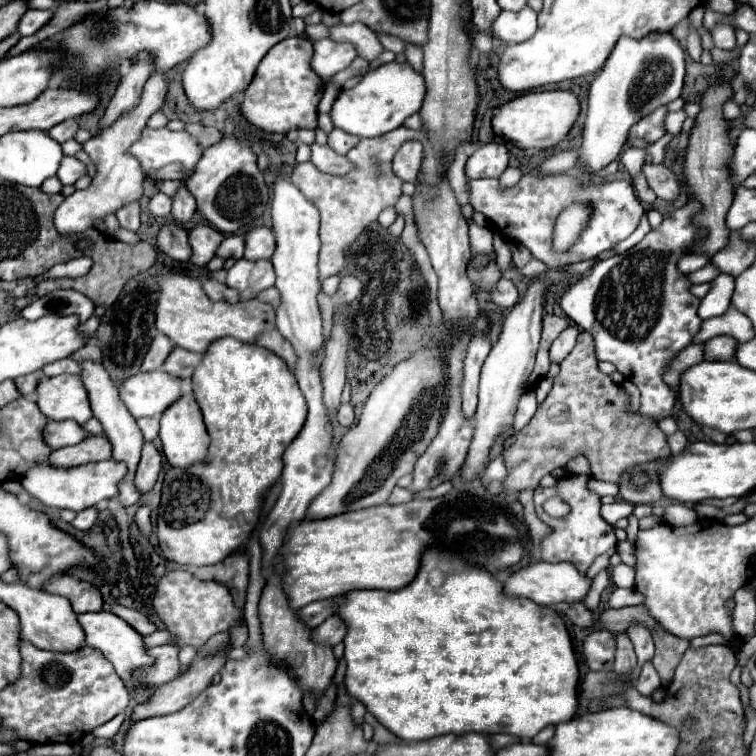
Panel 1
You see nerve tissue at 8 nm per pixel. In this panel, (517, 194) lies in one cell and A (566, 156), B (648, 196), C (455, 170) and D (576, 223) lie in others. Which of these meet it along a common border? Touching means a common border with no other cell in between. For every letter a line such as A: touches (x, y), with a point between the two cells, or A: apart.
A: touches (551, 172)
B: touches (635, 192)
C: touches (470, 192)
D: touches (579, 231)

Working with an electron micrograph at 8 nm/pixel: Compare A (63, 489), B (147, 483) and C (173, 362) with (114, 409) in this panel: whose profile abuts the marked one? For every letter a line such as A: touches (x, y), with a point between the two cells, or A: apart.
A: touches (125, 475)
B: touches (135, 471)
C: apart

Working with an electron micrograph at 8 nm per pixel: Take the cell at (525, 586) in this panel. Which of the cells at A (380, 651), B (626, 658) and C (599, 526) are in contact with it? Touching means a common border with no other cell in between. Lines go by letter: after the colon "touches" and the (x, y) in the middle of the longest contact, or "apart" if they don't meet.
A: touches (522, 595)
B: apart
C: touches (565, 561)

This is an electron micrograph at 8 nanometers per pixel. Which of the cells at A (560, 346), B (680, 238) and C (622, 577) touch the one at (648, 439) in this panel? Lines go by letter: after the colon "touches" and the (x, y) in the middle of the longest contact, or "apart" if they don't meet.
A: touches (572, 348)
B: touches (594, 342)
C: apart

